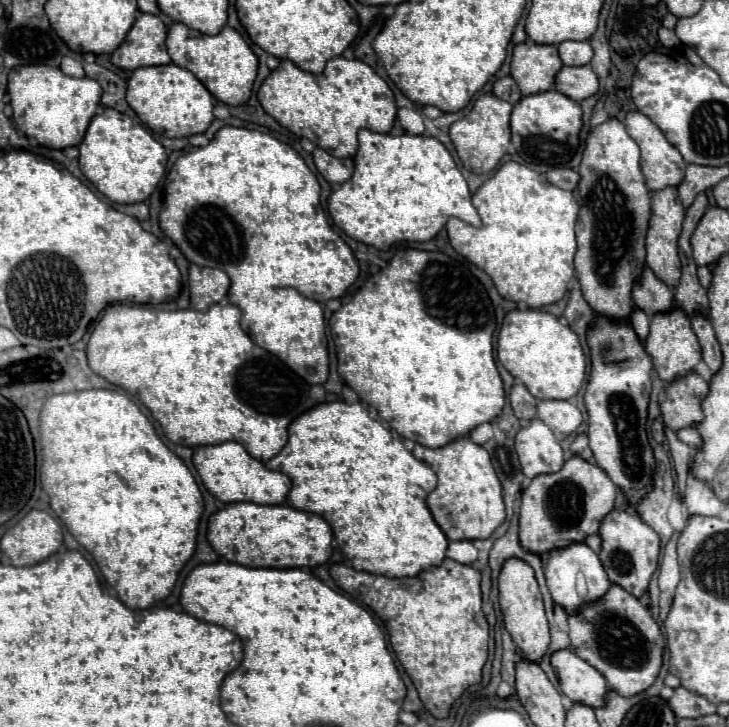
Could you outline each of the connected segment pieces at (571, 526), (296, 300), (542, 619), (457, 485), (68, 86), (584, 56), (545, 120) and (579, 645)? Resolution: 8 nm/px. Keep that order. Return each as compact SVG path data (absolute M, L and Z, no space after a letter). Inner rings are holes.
M572 456L560 472L536 476L522 492L518 518L518 538L522 548L542 556L576 542L584 542L586 536L598 534L604 516L614 510L614 498L616 484L606 476L606 472L596 464Z
M224 126L216 132L214 140L204 146L196 148L184 156L180 156L174 164L174 168L169 171L163 186L163 208L160 212L160 226L166 236L182 250L182 254L188 258L188 262L194 262L198 266L218 266L230 276L230 292L228 300L238 306L242 312L242 330L264 350L270 354L278 356L282 362L290 364L298 376L302 376L308 384L324 384L328 380L328 348L326 348L326 326L324 326L324 312L319 302L326 302L332 298L340 298L358 278L358 262L350 250L350 246L336 234L335 229L330 224L329 219L322 206L320 206L320 184L312 170L306 166L302 156L290 148L288 144L272 138L269 133L247 128L234 128L234 126Z
M506 560L498 576L498 588L500 588L500 608L504 616L504 626L510 632L512 642L526 660L540 664L550 646L550 628L542 606L542 596L534 578L534 570L522 560Z
M458 438L442 448L426 448L416 444L414 456L432 466L438 476L438 486L428 496L428 508L448 536L448 540L478 540L488 538L504 522L502 484L494 472L490 454L470 438Z
M36 64L10 70L8 96L18 130L30 138L36 138L42 146L62 150L68 146L78 146L84 140L86 128L100 104L102 86L92 78L72 78L60 68Z
M586 40L584 42L562 42L558 44L558 52L560 52L564 66L584 66L584 64L590 64L594 56L594 50Z
M556 90L524 96L512 110L510 117L512 144L518 156L528 164L566 166L580 146L582 108L578 102L562 96Z
M612 586L606 596L568 616L570 640L582 660L594 666L608 682L608 688L620 696L636 696L648 690L662 668L664 638L660 626L638 598L624 588Z

